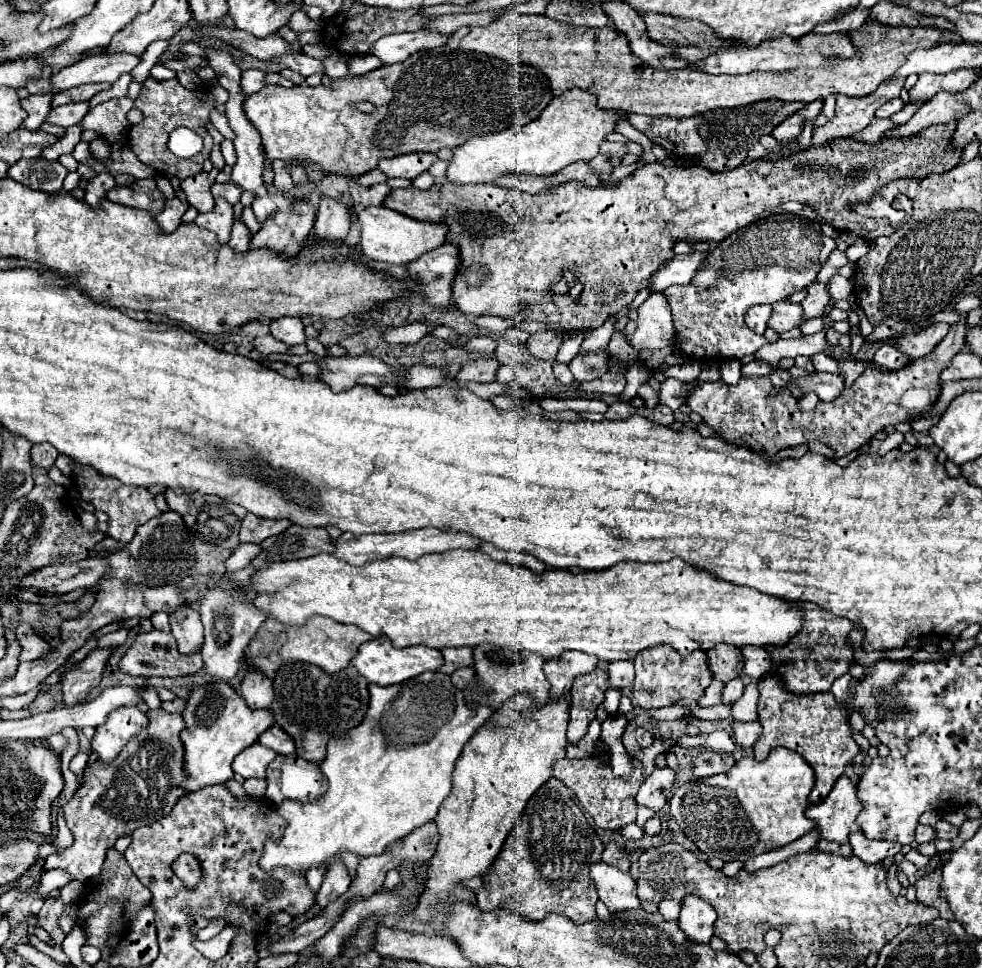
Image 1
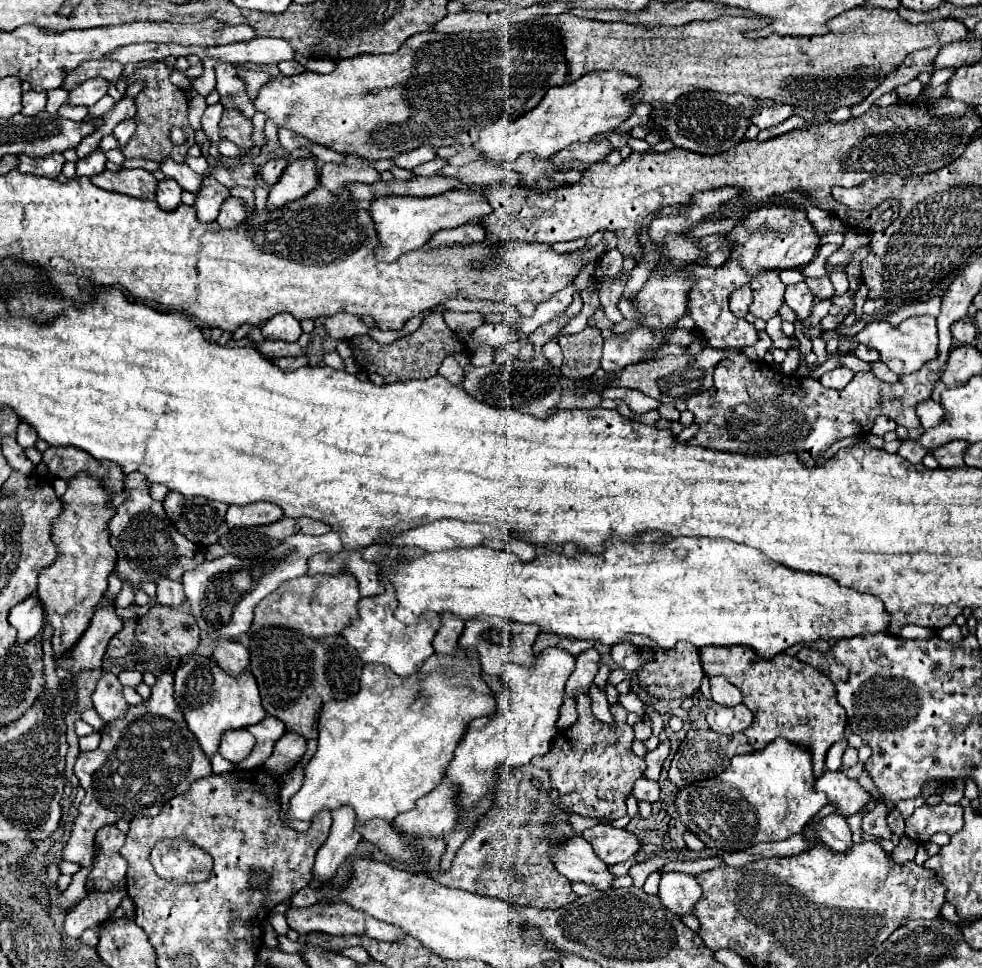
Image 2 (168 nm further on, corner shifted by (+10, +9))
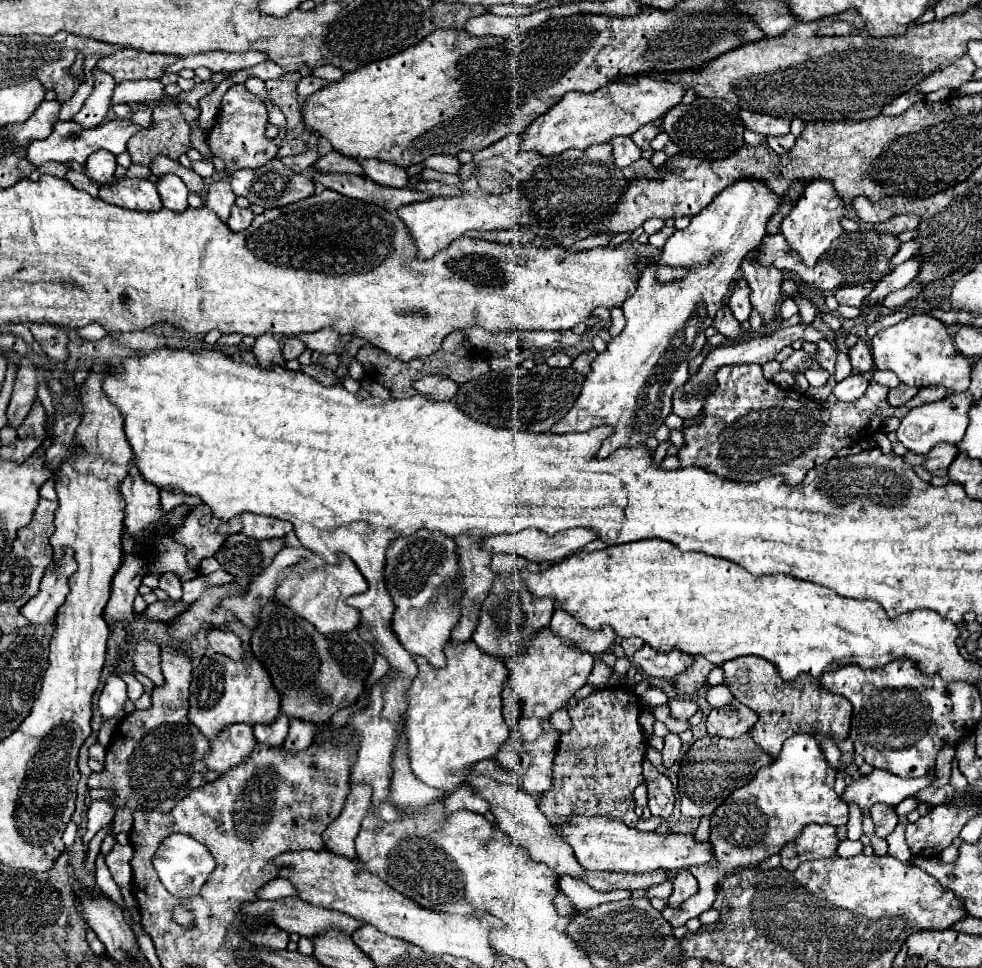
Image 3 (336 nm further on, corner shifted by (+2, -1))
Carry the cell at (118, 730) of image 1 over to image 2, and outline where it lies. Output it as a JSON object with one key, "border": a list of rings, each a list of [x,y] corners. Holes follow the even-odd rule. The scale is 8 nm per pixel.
{"border":[[[110,672],[98,680],[98,686],[92,694],[92,700],[94,700],[94,708],[104,724],[114,722],[116,718],[124,716],[128,710],[128,704],[122,696],[122,684]]]}

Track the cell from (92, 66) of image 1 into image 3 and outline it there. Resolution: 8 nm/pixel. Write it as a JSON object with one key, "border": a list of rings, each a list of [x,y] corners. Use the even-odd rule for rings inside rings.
{"border":[[[200,52],[200,54],[190,54],[180,58],[176,64],[168,66],[166,72],[178,72],[182,68],[198,68],[206,66],[212,72],[222,72],[222,70],[244,70],[254,64],[266,62],[268,56],[262,52],[244,52],[244,54],[232,54],[232,52]]]}

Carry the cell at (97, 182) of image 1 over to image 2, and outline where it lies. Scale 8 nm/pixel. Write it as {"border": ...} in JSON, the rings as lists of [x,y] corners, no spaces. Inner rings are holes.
{"border":[[[94,150],[84,160],[76,162],[76,176],[88,176],[88,178],[92,178],[92,176],[104,172],[104,164],[106,164],[104,152],[102,150]]]}

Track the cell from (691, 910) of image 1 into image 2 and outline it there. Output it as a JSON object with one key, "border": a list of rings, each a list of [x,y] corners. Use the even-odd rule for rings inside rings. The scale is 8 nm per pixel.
{"border":[[[682,872],[662,874],[658,898],[672,914],[676,916],[692,914],[696,902],[700,900],[700,894],[702,890],[692,874],[682,874]]]}

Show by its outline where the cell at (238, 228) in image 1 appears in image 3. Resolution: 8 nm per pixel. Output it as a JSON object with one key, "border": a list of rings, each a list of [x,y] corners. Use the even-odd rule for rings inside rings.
{"border":[[[232,206],[232,214],[230,214],[230,218],[228,218],[226,224],[230,226],[230,230],[240,232],[240,230],[246,230],[246,228],[250,226],[252,218],[254,218],[254,214],[252,214],[250,208],[238,208],[238,206]]]}

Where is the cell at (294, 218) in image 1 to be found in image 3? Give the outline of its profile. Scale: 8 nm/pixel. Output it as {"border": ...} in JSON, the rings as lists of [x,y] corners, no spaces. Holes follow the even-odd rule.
{"border":[[[336,150],[328,152],[326,156],[322,156],[316,162],[314,170],[320,170],[320,172],[336,172],[336,174],[344,174],[344,172],[348,172],[348,174],[364,174],[362,168],[360,168],[360,160],[342,156]]]}

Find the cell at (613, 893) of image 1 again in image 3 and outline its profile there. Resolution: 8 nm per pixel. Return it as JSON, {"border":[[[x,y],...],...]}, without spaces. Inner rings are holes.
{"border":[[[472,776],[472,784],[476,784],[476,792],[480,792],[480,796],[484,796],[484,800],[488,800],[488,804],[492,804],[490,814],[494,816],[496,826],[500,830],[504,830],[518,846],[522,846],[530,854],[532,860],[548,864],[560,876],[568,874],[568,876],[576,878],[576,876],[584,874],[584,868],[578,864],[578,860],[572,854],[572,848],[554,832],[552,824],[538,810],[536,800],[528,792],[524,792],[522,788],[512,786],[512,784],[500,784],[496,780],[488,780],[484,776]]]}

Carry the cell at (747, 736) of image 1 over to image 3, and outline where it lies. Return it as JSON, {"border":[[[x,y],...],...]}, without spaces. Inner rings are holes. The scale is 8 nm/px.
{"border":[[[738,698],[708,714],[708,734],[722,738],[736,738],[746,734],[758,722],[758,714],[744,706]]]}

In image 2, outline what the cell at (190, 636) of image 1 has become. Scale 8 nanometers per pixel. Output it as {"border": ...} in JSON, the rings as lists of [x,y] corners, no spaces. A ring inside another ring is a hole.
{"border":[[[160,578],[160,580],[156,582],[156,586],[158,586],[156,602],[158,602],[160,606],[172,606],[172,608],[178,608],[178,606],[182,606],[182,602],[186,600],[186,598],[184,598],[184,588],[182,588],[180,582]]]}

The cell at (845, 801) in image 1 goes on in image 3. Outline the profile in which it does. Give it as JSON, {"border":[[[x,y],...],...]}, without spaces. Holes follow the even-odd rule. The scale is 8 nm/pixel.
{"border":[[[936,768],[928,776],[922,778],[900,778],[894,776],[888,770],[872,770],[870,774],[862,776],[860,780],[854,780],[850,786],[846,786],[844,800],[854,802],[860,808],[872,808],[872,804],[882,802],[888,806],[900,804],[904,798],[914,796],[918,790],[930,786],[936,778]]]}

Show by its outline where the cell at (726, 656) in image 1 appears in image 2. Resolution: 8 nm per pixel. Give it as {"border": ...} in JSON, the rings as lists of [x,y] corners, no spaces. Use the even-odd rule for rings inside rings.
{"border":[[[704,646],[704,650],[700,650],[700,662],[708,678],[724,676],[742,690],[744,704],[754,714],[754,724],[744,732],[754,750],[764,748],[764,744],[776,738],[786,738],[810,750],[814,778],[820,778],[826,752],[846,730],[846,712],[838,704],[836,688],[826,674],[790,654],[778,654],[764,662],[764,658],[748,646]]]}

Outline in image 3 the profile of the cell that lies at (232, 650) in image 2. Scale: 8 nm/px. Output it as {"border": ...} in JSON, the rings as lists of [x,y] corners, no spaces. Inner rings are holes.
{"border":[[[210,628],[208,630],[208,642],[210,642],[210,648],[214,652],[226,654],[232,660],[242,660],[244,658],[242,642],[240,642],[240,638],[234,632],[220,630],[220,628]]]}

